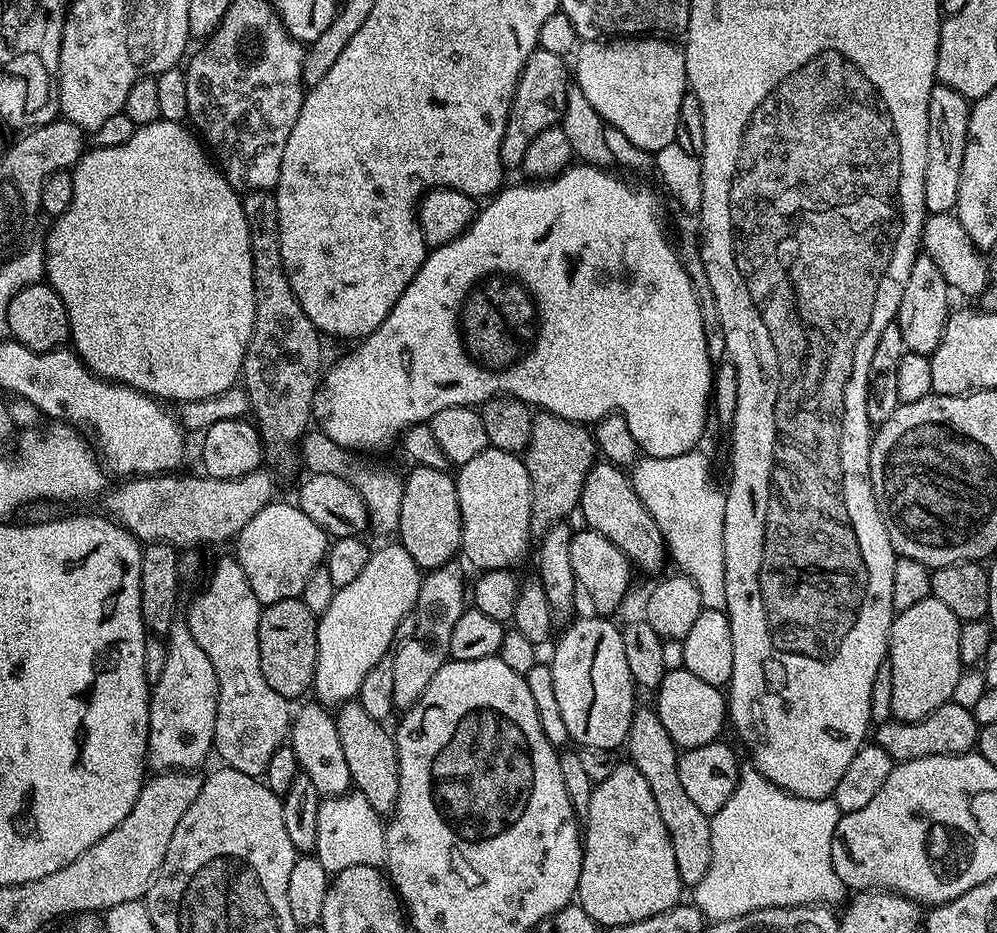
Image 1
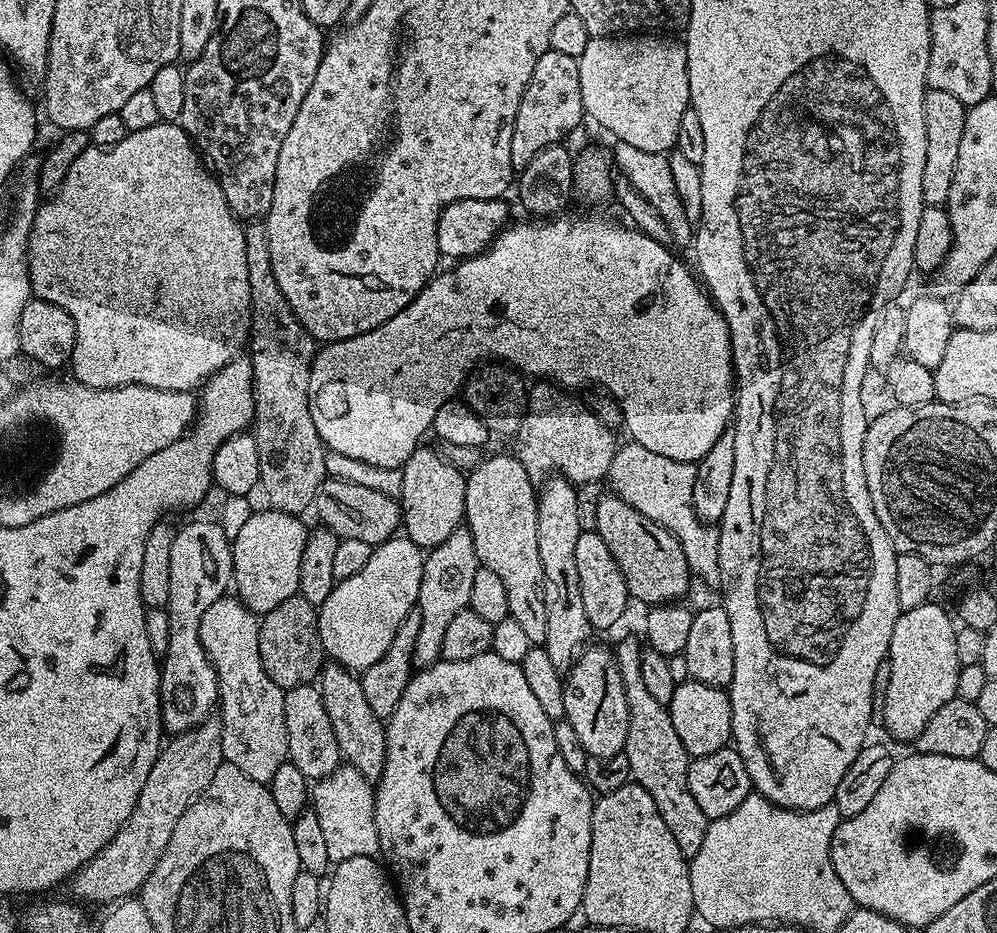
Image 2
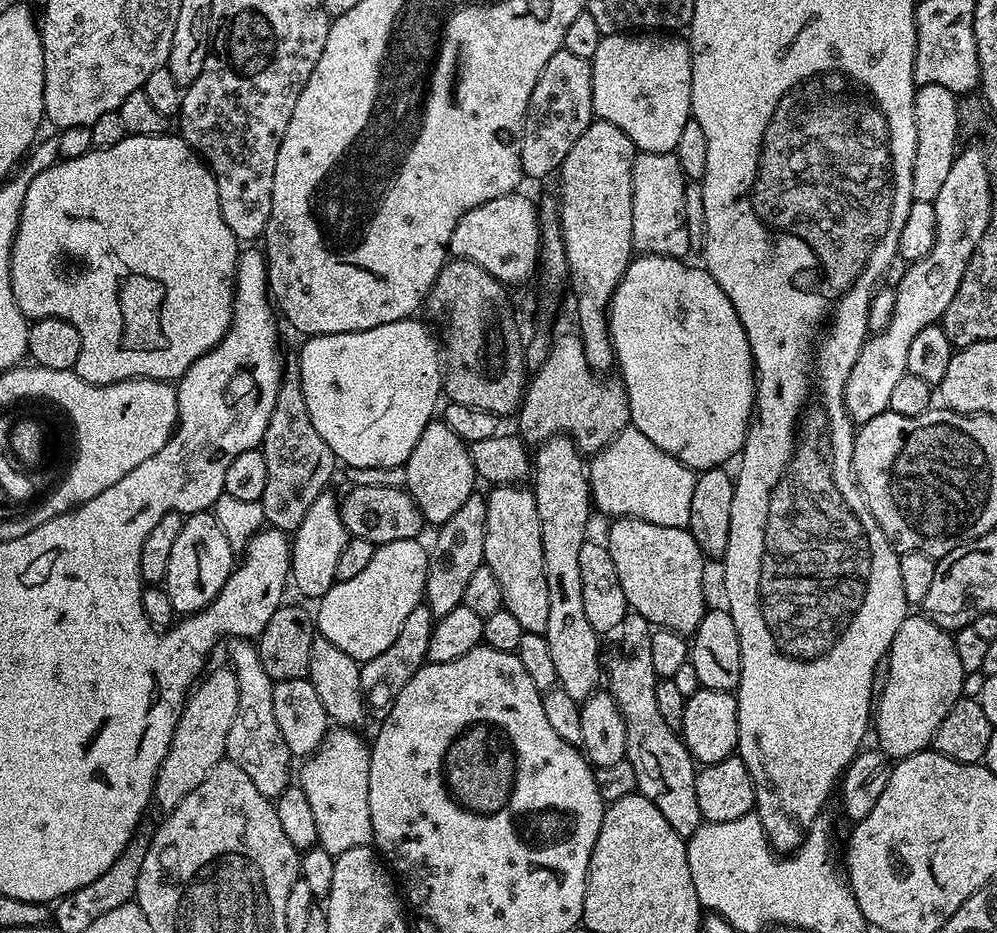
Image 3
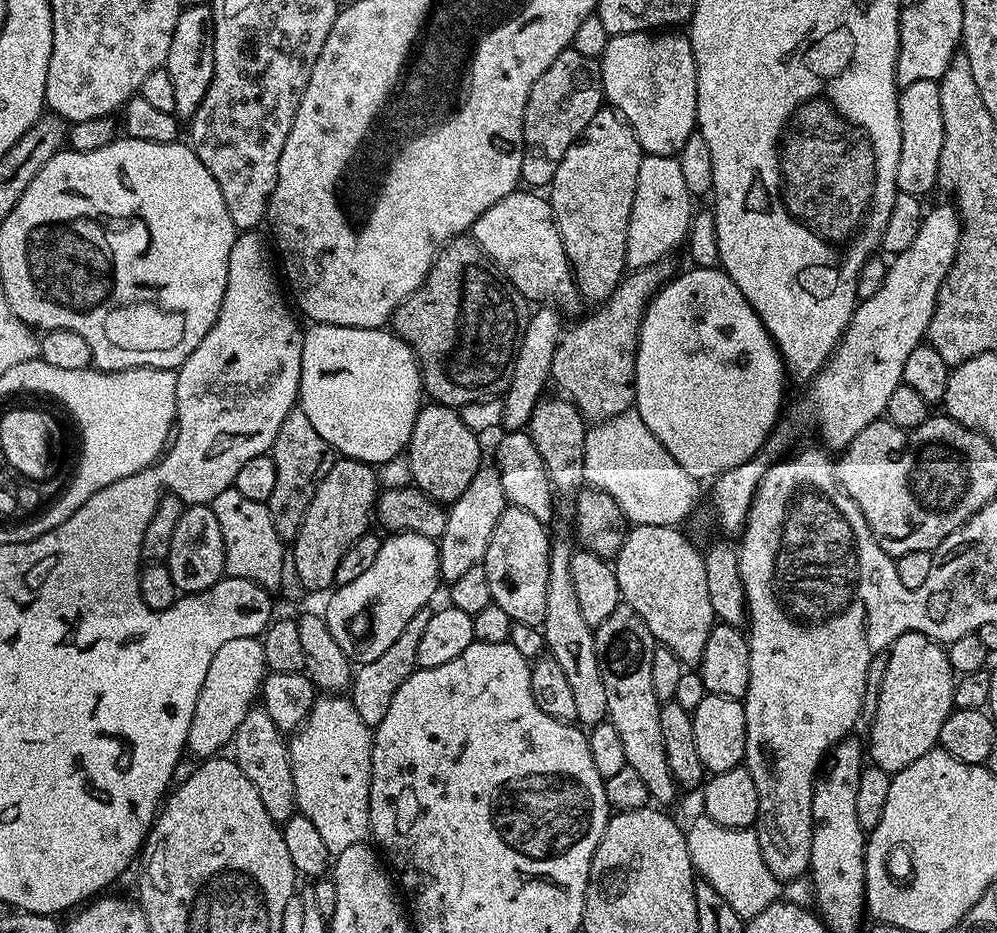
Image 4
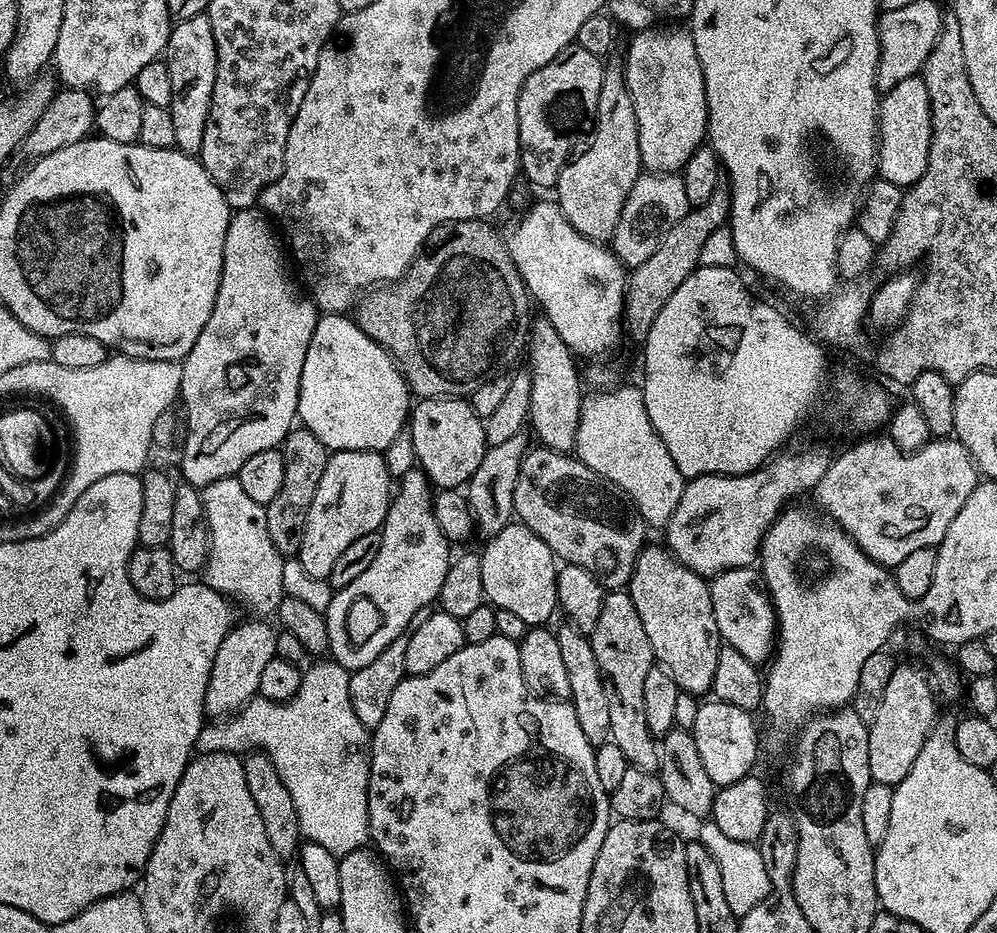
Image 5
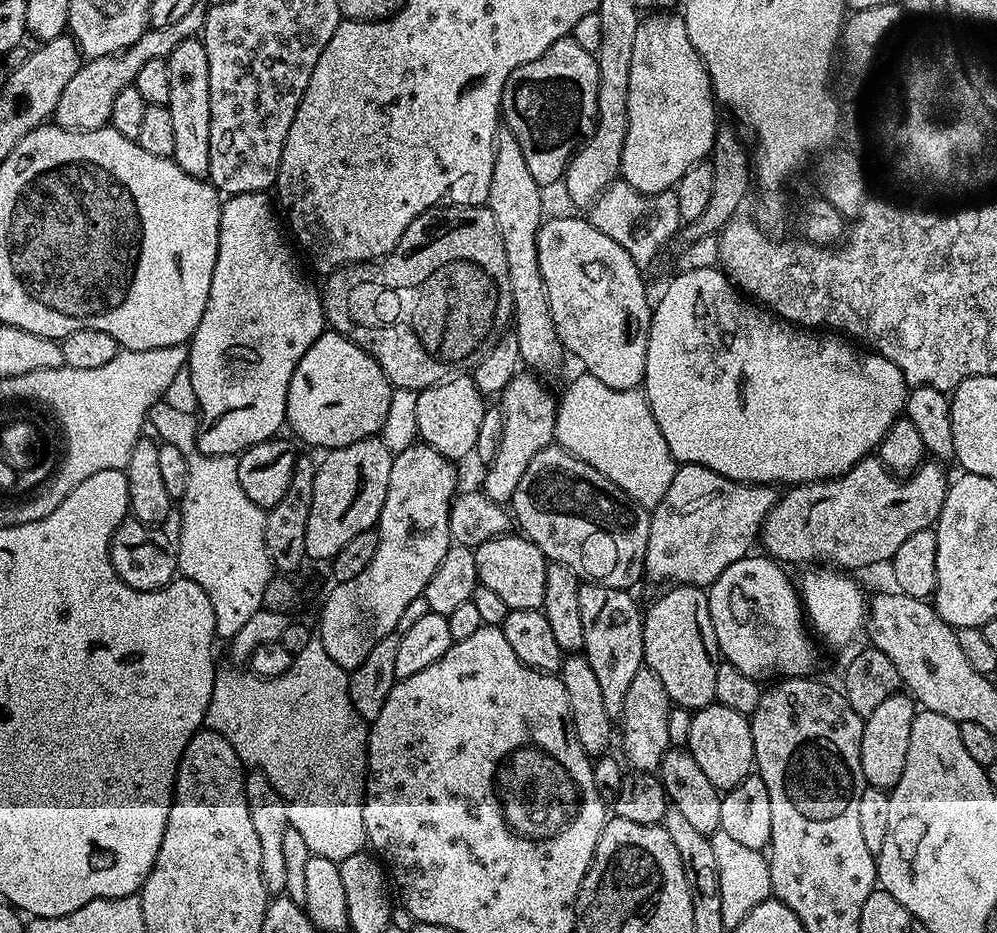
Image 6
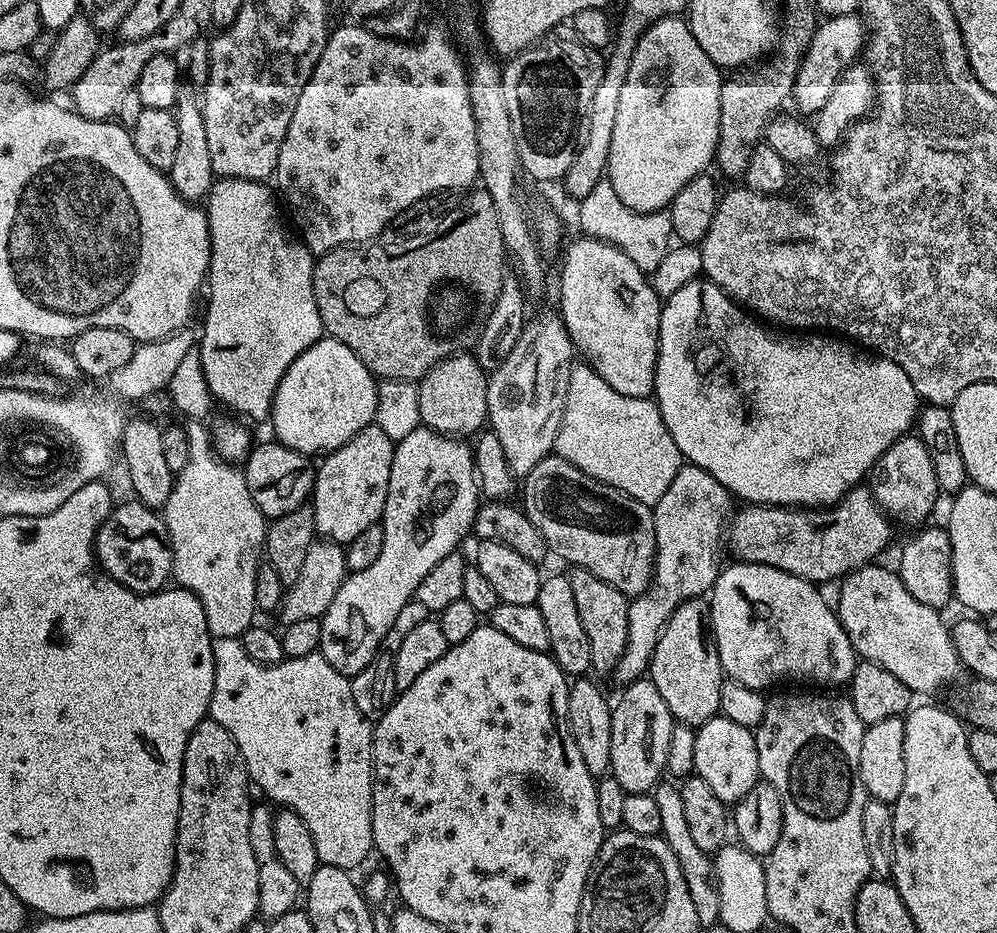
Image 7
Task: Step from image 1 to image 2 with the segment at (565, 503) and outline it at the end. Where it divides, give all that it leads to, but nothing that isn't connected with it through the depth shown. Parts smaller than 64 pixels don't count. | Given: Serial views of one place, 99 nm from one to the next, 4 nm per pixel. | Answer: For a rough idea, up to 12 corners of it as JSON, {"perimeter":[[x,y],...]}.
{"perimeter":[[536,382],[514,455],[532,483],[603,481],[617,433]]}

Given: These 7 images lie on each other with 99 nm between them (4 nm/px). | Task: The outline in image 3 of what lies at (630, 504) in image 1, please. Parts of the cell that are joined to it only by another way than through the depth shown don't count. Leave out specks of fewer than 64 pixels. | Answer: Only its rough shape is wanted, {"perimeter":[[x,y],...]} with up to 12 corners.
{"perimeter":[[613,519],[629,609],[657,629],[702,622],[706,557],[687,528]]}

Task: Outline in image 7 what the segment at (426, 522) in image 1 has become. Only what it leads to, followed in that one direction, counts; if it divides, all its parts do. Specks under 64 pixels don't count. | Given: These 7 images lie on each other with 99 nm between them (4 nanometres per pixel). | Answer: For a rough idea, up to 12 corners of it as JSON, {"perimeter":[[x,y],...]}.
{"perimeter":[[447,356],[418,381],[423,427],[468,438],[485,427],[489,373]]}

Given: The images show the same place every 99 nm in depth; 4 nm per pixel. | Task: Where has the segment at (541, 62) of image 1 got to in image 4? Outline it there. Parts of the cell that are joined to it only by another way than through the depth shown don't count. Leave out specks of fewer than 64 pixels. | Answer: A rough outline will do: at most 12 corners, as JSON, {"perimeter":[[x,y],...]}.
{"perimeter":[[558,54],[526,102],[521,181],[551,185],[604,103],[599,63]]}

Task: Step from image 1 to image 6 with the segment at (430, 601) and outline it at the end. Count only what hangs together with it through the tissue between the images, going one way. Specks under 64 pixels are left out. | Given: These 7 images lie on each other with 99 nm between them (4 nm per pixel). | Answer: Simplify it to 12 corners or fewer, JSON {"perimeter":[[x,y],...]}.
{"perimeter":[[539,375],[498,397],[502,444],[482,491],[511,505],[534,454],[555,441],[558,400]]}

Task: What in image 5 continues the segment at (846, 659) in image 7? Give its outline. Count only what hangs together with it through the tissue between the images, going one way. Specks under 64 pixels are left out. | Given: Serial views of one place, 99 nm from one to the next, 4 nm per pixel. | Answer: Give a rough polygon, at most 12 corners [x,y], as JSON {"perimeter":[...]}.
{"perimeter":[[752,566],[710,580],[721,641],[771,661],[776,611]]}

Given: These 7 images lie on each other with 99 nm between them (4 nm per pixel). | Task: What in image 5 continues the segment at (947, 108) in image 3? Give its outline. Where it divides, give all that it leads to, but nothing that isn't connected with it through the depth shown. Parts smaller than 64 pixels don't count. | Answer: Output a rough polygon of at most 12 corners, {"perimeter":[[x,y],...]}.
{"perimeter":[[923,75],[883,93],[878,176],[907,190],[932,141]]}

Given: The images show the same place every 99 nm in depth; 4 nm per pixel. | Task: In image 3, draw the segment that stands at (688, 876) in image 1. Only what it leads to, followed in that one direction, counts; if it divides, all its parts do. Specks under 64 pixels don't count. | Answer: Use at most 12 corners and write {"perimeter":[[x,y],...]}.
{"perimeter":[[629,611],[600,666],[636,792],[679,836],[702,823],[697,765],[658,710],[650,638]]}

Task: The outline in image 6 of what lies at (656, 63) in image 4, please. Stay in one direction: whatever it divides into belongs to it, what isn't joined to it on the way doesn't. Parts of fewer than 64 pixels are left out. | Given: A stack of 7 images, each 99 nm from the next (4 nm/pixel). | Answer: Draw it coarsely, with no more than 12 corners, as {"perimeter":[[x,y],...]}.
{"perimeter":[[645,15],[622,179],[667,192],[711,153],[718,101],[683,15]]}

